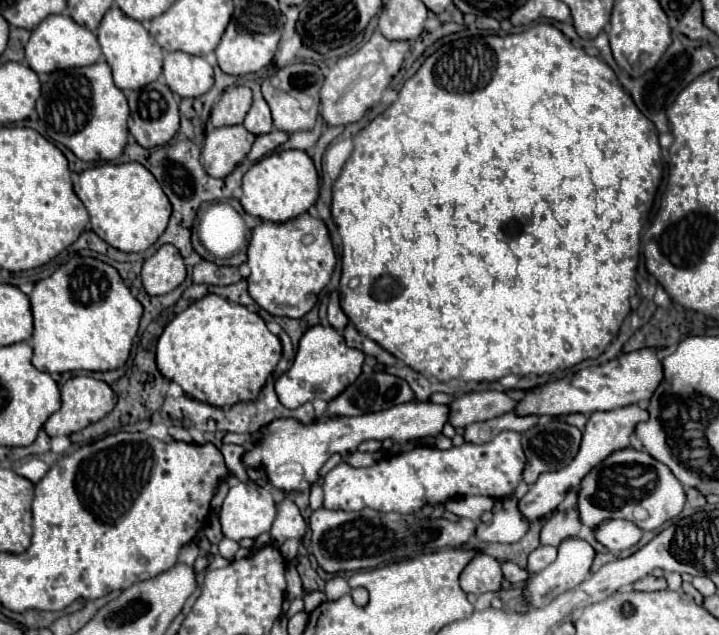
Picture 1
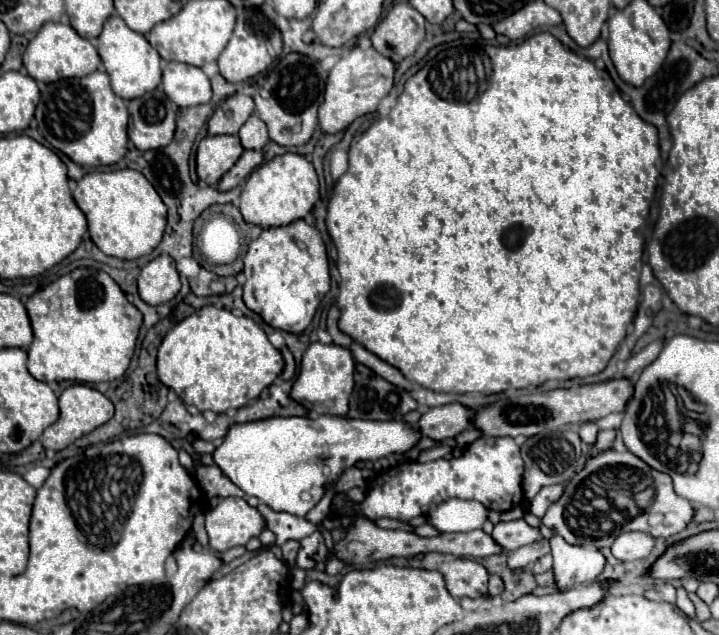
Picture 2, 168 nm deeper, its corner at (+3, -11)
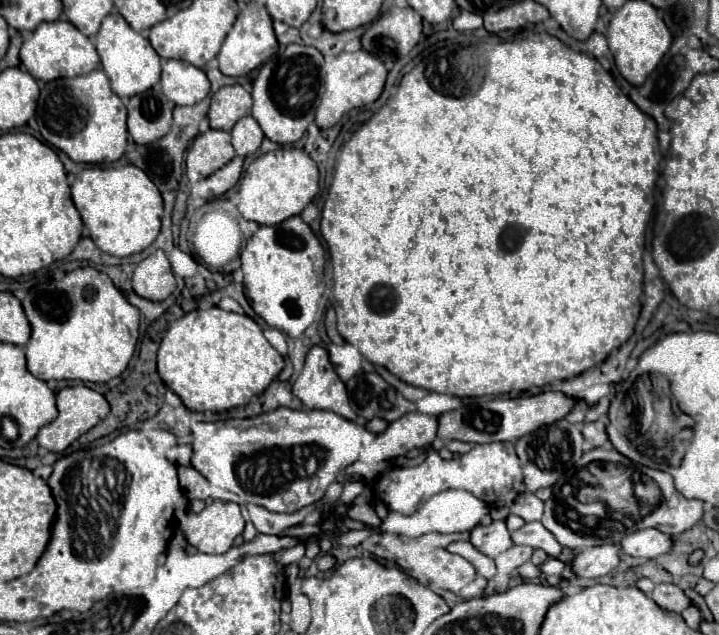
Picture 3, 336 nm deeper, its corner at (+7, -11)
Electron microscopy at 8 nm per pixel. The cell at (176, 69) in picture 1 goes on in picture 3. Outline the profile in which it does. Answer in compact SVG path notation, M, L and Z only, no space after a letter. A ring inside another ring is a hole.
M162 60L162 92L176 106L192 106L210 94L210 80L202 68L184 60Z

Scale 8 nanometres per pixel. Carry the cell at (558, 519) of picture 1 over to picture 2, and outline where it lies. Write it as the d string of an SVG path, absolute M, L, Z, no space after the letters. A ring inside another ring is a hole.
M542 538L536 544L528 544L528 546L514 550L514 552L508 552L508 566L510 568L522 568L528 564L534 564L540 556L544 556L548 552L550 552L550 544L546 538Z

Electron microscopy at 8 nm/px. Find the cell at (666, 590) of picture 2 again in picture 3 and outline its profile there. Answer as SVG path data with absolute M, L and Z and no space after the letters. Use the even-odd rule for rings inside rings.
M656 584L656 588L650 594L650 598L660 608L664 608L668 612L678 612L678 614L692 604L690 598L684 594L684 590L678 588L678 586L674 586L674 584Z

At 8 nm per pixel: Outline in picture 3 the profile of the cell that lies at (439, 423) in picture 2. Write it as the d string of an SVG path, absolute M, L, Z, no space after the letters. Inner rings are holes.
M420 412L404 414L400 420L390 422L388 428L362 450L360 460L376 464L382 460L404 456L412 448L426 448L436 438L436 430L438 420L434 416Z

